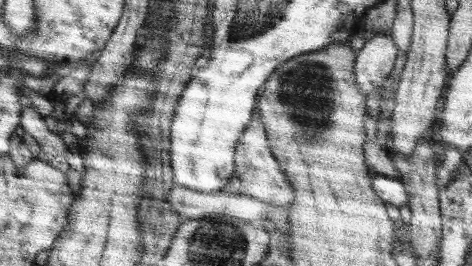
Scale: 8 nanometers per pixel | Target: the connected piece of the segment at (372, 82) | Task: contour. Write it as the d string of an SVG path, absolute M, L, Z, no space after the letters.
M389 32L366 40L357 54L354 70L356 84L364 96L368 96L386 80L399 53Z

